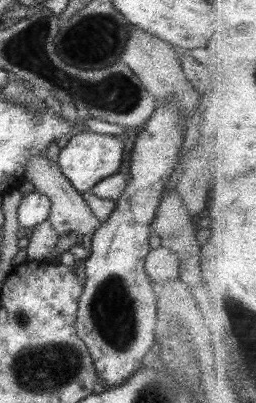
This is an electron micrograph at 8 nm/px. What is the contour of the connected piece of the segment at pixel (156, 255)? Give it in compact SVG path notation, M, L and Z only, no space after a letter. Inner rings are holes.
M159 246L148 253L145 269L153 282L169 283L176 281L180 273L180 261L174 251Z

